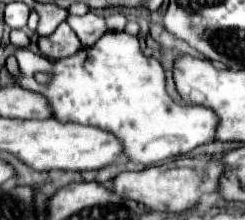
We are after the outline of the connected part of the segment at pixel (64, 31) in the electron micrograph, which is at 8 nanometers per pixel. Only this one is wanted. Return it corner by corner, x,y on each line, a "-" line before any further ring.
62,22
54,34
38,38
38,48
46,58
56,60
56,58
66,58
76,54
82,48
82,44
74,34
74,30
66,22

